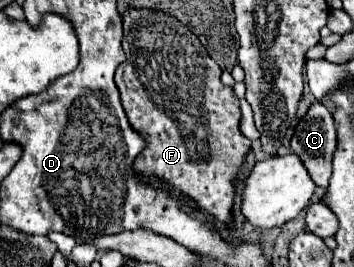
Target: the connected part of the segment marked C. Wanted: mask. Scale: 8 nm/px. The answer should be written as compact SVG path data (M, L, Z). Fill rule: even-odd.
M314 103L294 129L292 151L302 159L312 181L324 193L328 189L336 145L338 137L336 125L332 123L332 113L322 103Z

